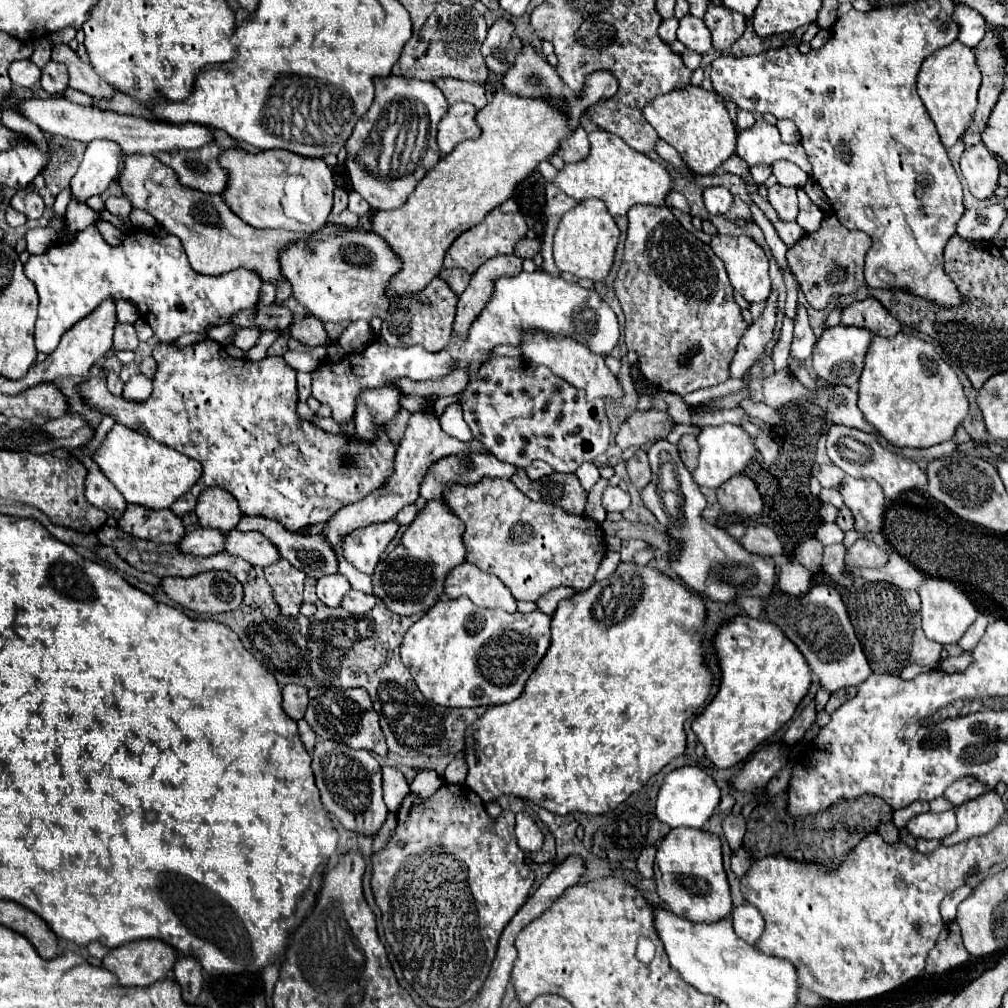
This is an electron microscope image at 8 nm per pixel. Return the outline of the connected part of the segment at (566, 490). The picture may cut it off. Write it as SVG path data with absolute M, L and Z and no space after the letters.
M523 469L513 475L513 483L533 501L545 501L563 507L571 515L583 515L587 491L579 485L575 473L551 473L531 481Z

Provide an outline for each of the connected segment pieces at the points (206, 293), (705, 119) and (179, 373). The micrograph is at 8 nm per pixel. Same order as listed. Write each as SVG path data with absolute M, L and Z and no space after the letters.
M95 225L77 233L71 243L55 243L41 255L29 255L25 275L33 281L41 299L35 323L35 347L43 353L53 353L61 335L105 299L135 303L159 341L175 341L183 333L201 333L213 325L225 325L241 309L253 309L263 285L261 277L247 269L215 277L193 271L175 235L157 239L149 231L137 229L121 245L113 247L101 237Z
M689 85L659 95L649 101L647 107L643 107L643 117L653 125L659 139L675 147L687 167L691 167L699 175L711 175L735 151L737 135L733 131L731 117L725 109L723 99L719 99L717 93L711 89Z
M213 339L177 347L175 343L157 343L153 349L157 361L157 373L153 377L153 393L147 401L135 403L109 393L105 375L91 377L79 385L83 401L101 413L123 423L125 427L139 431L155 441L195 459L201 463L203 473L199 481L171 505L177 517L195 509L197 497L205 487L223 487L239 501L239 509L245 515L259 515L283 523L289 533L297 533L303 527L327 521L341 507L361 501L371 491L383 487L393 473L395 445L387 435L387 429L377 429L373 441L361 441L357 437L333 435L313 423L303 421L297 415L297 381L295 369L291 369L283 357L265 357L259 363L249 359L235 359L227 355L225 347Z

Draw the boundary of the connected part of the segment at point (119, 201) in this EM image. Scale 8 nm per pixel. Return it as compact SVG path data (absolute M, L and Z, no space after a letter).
M109 197L109 205L107 205L109 213L113 215L129 215L131 213L131 203L127 197Z

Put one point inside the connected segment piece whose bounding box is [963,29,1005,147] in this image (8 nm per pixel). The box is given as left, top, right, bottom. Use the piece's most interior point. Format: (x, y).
(990, 59)

